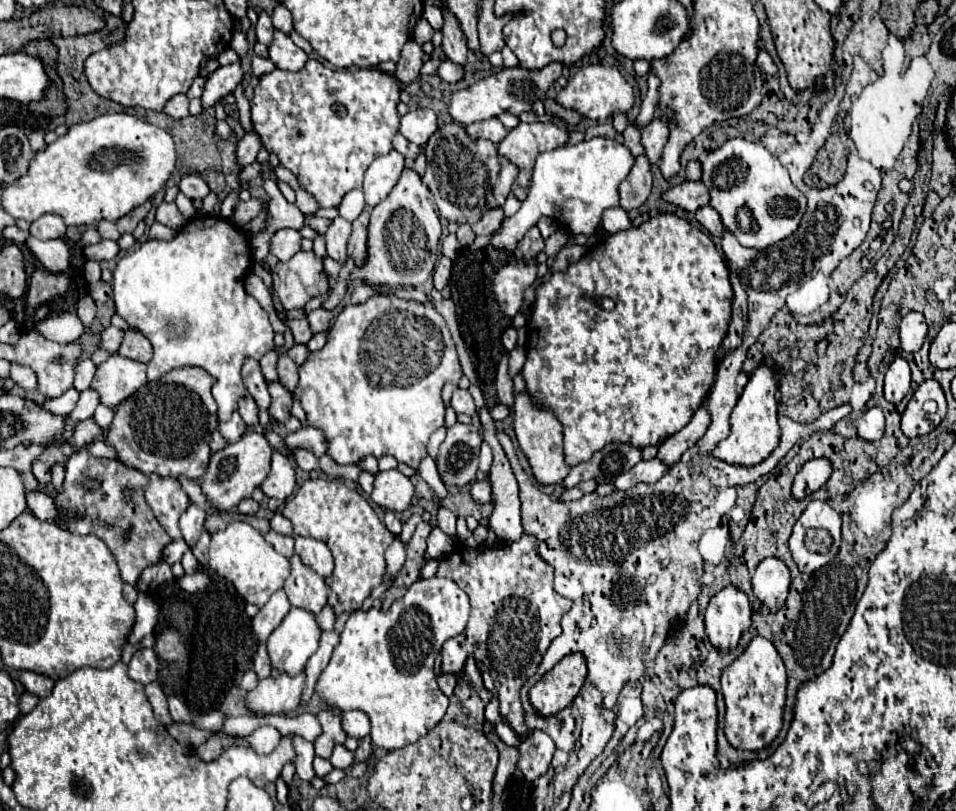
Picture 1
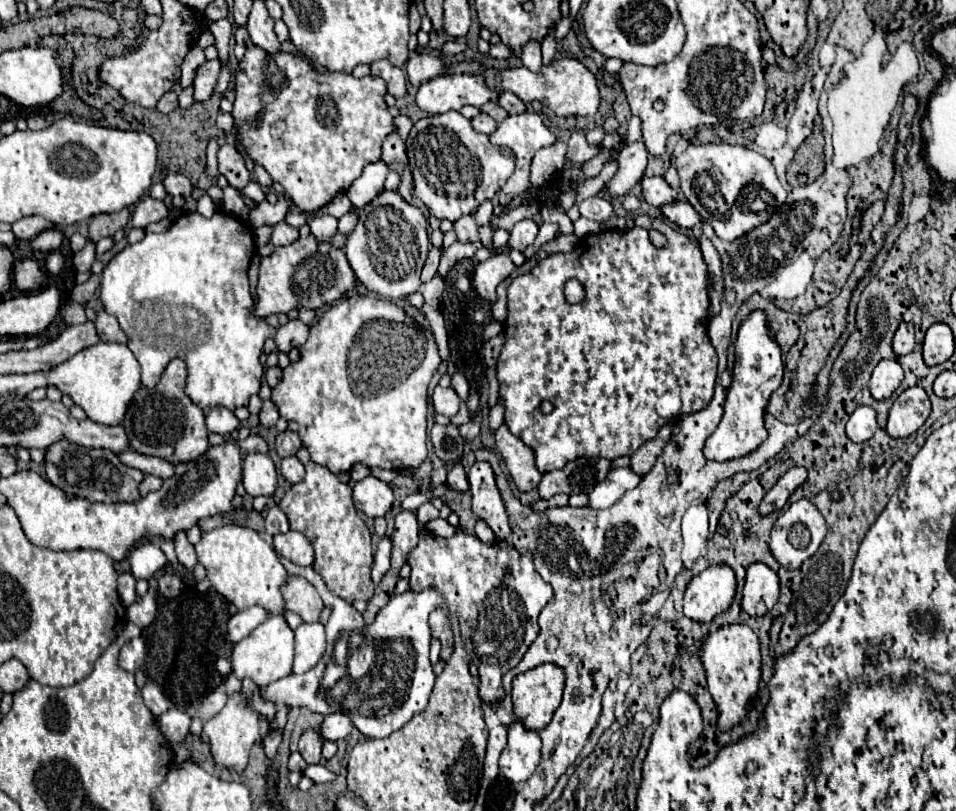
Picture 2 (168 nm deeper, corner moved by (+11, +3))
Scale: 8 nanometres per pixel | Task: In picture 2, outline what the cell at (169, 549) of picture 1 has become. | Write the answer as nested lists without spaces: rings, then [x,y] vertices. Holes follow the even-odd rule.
[[[157,544],[137,546],[131,552],[129,560],[131,560],[131,574],[135,578],[151,578],[159,568],[167,564],[167,558]]]

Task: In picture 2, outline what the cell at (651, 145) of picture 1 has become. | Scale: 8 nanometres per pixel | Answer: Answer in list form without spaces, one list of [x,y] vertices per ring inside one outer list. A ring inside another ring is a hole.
[[[643,142],[629,144],[619,152],[619,156],[617,156],[619,170],[607,184],[609,192],[613,196],[621,198],[643,178],[645,168],[647,168],[647,156],[649,156],[649,152]]]

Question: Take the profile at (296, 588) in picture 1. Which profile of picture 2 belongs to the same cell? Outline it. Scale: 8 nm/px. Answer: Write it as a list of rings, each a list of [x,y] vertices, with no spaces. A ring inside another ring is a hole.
[[[289,576],[285,584],[281,584],[281,594],[285,600],[285,610],[299,614],[305,622],[317,622],[319,612],[323,608],[323,600],[303,576]]]

